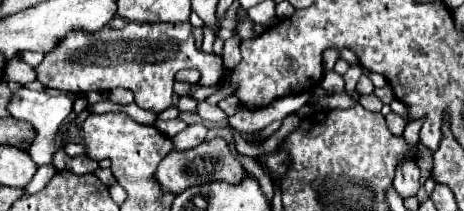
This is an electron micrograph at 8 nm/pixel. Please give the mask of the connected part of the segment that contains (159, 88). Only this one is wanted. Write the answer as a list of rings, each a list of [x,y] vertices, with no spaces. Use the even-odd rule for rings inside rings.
[[[130,22],[124,28],[116,30],[106,24],[106,28],[98,32],[68,32],[66,40],[54,48],[54,52],[48,52],[44,60],[34,68],[36,80],[42,82],[46,88],[58,88],[58,90],[84,90],[84,92],[108,92],[114,88],[128,88],[134,92],[134,102],[144,108],[152,110],[156,114],[164,112],[172,106],[172,84],[178,70],[184,68],[196,68],[202,72],[202,86],[214,86],[222,80],[222,58],[216,54],[204,54],[194,46],[192,38],[192,26],[190,22],[178,22],[178,24],[138,24]]]

